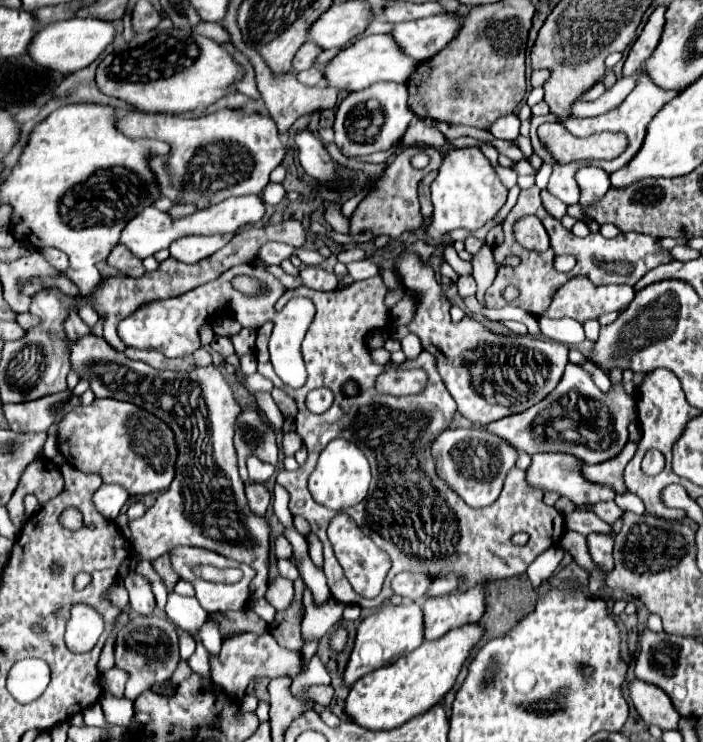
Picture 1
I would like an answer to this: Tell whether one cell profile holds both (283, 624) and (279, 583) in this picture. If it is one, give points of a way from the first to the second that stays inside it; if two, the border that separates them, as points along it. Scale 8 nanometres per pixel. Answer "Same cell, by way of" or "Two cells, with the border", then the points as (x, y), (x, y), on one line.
Two cells, with the border (277, 611), (284, 610), (286, 607), (289, 607), (289, 604), (291, 603), (291, 600), (294, 596), (293, 582)

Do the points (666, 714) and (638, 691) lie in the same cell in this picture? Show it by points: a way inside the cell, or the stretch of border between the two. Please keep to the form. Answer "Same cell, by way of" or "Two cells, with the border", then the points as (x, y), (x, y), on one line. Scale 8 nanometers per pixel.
Same cell, by way of (652, 702)

